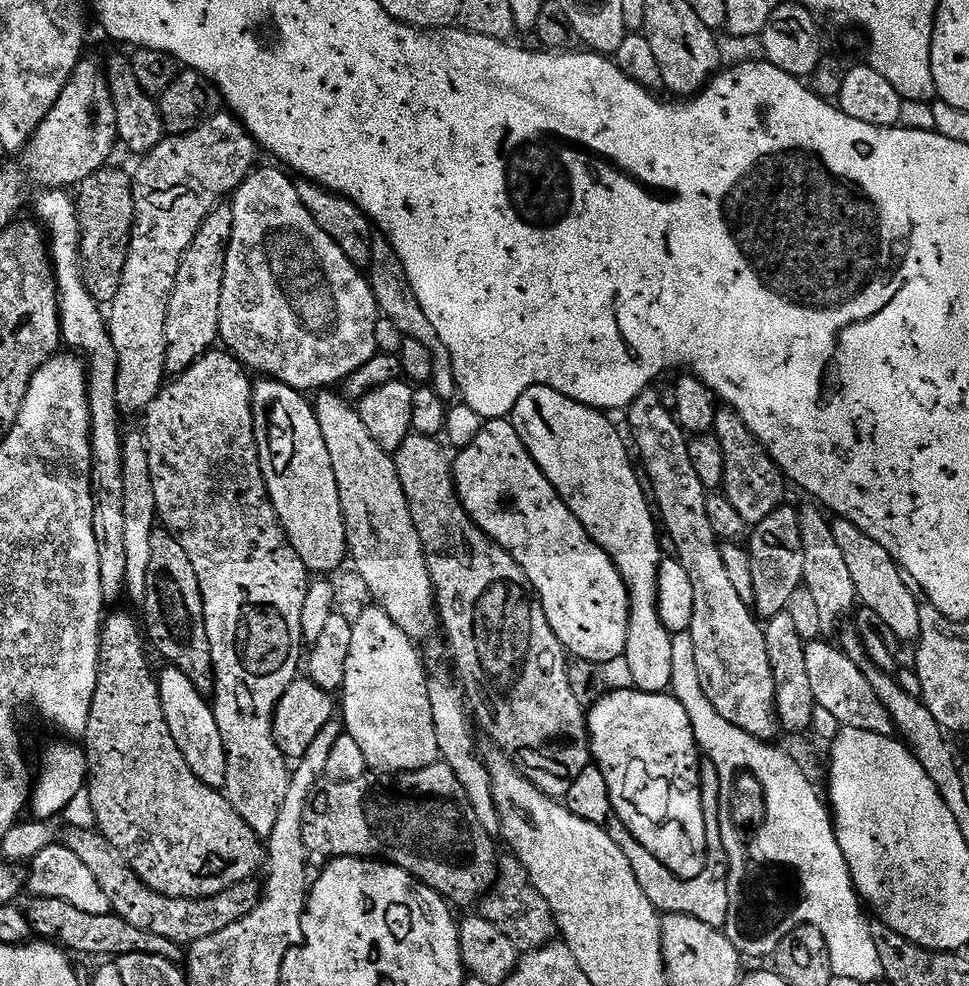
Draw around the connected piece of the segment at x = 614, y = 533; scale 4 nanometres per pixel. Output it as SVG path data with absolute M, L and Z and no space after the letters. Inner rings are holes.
M531 384L525 392L521 392L516 397L516 403L513 404L510 413L512 429L524 443L526 451L546 474L548 481L554 485L558 495L563 498L564 505L588 529L589 536L612 557L612 565L620 572L625 586L628 587L628 622L622 645L622 660L626 665L627 679L628 676L632 679L631 687L638 692L667 693L672 680L671 637L664 623L660 621L658 611L658 583L656 584L656 579L660 576L660 544L656 541L658 524L650 507L645 485L638 472L636 477L619 434L612 429L611 422L604 416L607 415L603 411L566 398L558 390L547 388L545 384Z

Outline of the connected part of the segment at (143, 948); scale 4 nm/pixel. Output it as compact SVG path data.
M33 895L29 900L28 905L23 905L22 911L33 933L41 941L59 944L69 953L81 952L84 956L104 956L100 958L119 958L126 954L154 954L171 961L177 959L177 944L166 938L158 938L158 934L138 930L138 926L130 926L130 922L126 922L121 916L109 914L107 911L104 913L101 910L86 913L58 898Z

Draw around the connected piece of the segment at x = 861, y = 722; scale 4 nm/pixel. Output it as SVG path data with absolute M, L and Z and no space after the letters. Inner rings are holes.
M810 658L806 662L812 697L816 700L817 707L828 713L841 727L870 730L874 734L892 736L894 732L892 717L871 688L861 665L847 658L839 659Z

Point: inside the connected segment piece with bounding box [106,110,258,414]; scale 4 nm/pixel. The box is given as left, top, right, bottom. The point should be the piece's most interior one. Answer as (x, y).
(178, 182)

